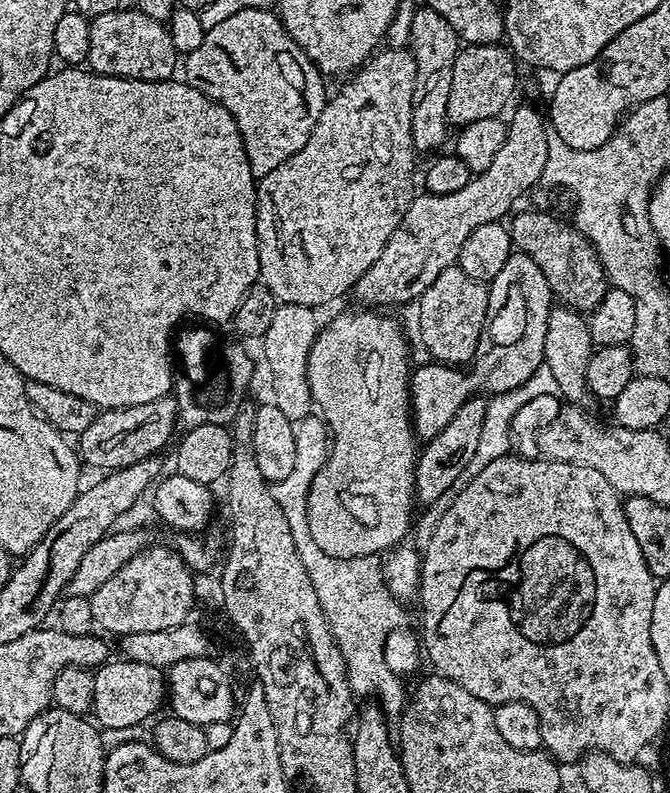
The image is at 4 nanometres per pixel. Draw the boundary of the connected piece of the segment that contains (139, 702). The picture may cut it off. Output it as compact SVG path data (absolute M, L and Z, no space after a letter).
M123 658L109 659L95 669L91 715L101 729L113 728L120 732L123 728L132 728L135 724L142 723L143 720L151 721L157 715L155 712L160 707L165 707L165 704L166 676L161 669Z

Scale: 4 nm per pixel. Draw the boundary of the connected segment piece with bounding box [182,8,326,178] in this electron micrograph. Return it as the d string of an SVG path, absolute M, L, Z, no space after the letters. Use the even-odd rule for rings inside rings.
M266 8L238 10L238 14L230 14L230 18L218 22L218 26L207 29L202 46L183 57L182 72L183 68L183 83L221 104L234 118L242 134L250 170L257 178L270 174L270 170L278 170L286 158L298 154L298 150L306 146L318 122L318 114L322 114L326 103L325 77L320 75L316 64L304 53L302 46L288 36L279 15Z

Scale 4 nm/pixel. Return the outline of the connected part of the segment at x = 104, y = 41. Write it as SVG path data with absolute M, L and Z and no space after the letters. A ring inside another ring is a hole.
M136 8L114 14L98 14L90 20L90 54L87 67L99 76L117 76L123 80L170 80L178 68L178 53L172 41L171 31L161 21L146 18Z

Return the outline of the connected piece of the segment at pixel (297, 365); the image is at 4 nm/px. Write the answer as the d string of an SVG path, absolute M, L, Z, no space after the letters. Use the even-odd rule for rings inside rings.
M297 304L277 305L273 314L272 322L264 336L261 337L260 344L264 352L266 364L272 376L272 402L278 406L278 410L294 422L306 416L311 415L313 409L312 395L308 390L308 349L310 347L310 338L308 332L308 320L316 315L313 309L298 306Z

